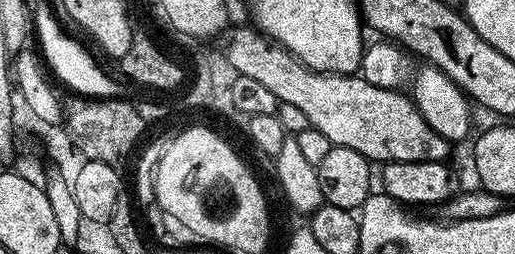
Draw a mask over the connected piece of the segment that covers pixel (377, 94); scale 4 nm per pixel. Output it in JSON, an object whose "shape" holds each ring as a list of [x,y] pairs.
{"shape":[[[246,25],[235,31],[232,29],[227,42],[227,62],[235,69],[234,73],[257,80],[269,88],[279,102],[293,104],[305,112],[309,124],[325,132],[332,146],[353,148],[353,152],[361,152],[361,156],[375,164],[448,161],[447,153],[453,150],[452,143],[429,128],[406,93],[380,86],[378,82],[366,82],[355,74],[322,74],[310,70],[284,46],[271,41],[254,25]]]}

